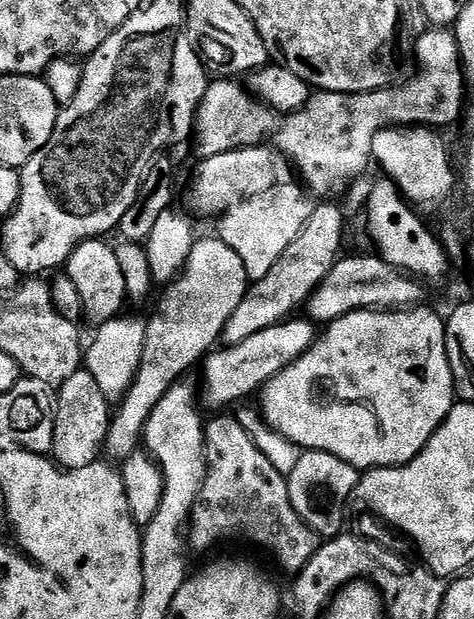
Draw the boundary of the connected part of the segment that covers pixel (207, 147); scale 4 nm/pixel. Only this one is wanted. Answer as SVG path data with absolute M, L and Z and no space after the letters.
M217 78L210 83L209 89L203 94L201 105L197 108L197 118L193 121L191 144L197 147L198 157L227 154L231 150L250 148L256 144L264 144L277 131L279 116L268 105L250 94L240 83L229 78Z

